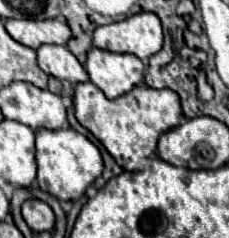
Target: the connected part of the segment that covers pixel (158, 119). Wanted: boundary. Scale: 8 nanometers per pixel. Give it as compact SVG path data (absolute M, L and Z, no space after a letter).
M83 82L75 86L75 116L83 128L87 128L113 156L113 160L127 172L135 172L139 162L153 156L161 134L181 124L179 96L173 90L155 90L145 84L135 86L131 92L119 98L105 98L105 94L93 84Z

